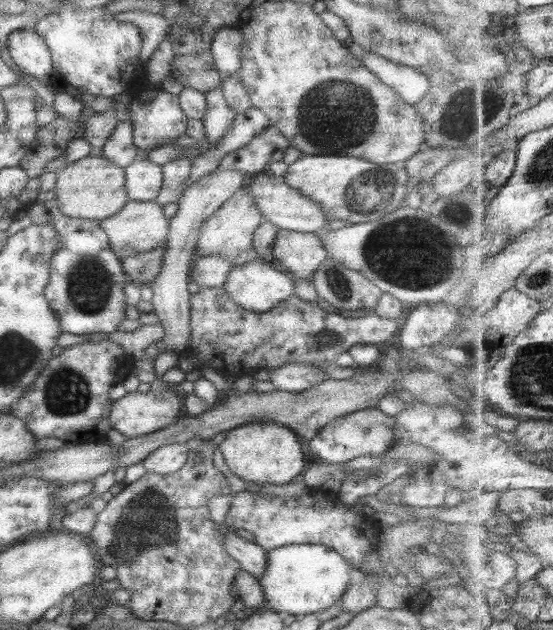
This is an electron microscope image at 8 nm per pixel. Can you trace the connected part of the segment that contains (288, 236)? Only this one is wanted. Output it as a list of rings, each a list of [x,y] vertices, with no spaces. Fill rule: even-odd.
[[[278,229],[272,244],[272,262],[291,280],[309,280],[327,258],[326,250],[313,233]]]

